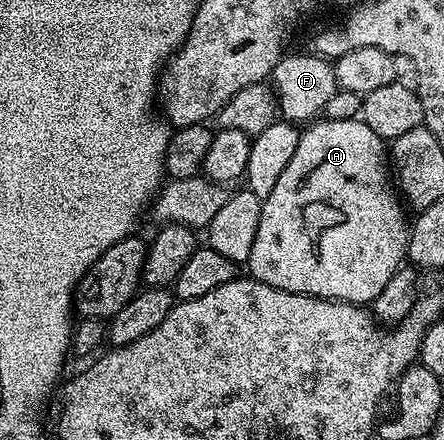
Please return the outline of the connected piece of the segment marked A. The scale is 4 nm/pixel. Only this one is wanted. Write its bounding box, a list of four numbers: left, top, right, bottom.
[246,117,410,305]

